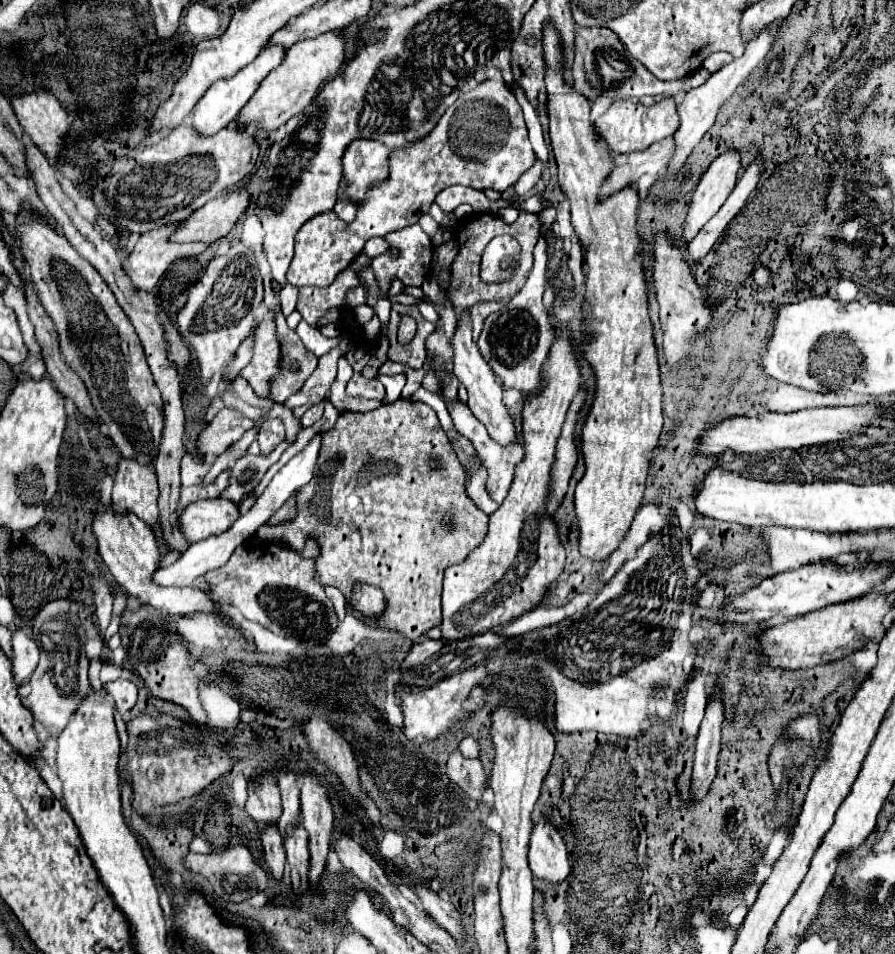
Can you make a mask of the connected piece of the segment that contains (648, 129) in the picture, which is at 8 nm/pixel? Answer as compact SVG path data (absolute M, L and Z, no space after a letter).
M663 97L661 101L645 107L645 105L629 105L627 99L617 99L609 107L609 111L601 115L599 121L595 121L595 127L601 133L601 137L607 141L611 151L615 153L641 151L641 149L647 149L651 143L661 141L677 131L679 127L677 103L673 97Z

